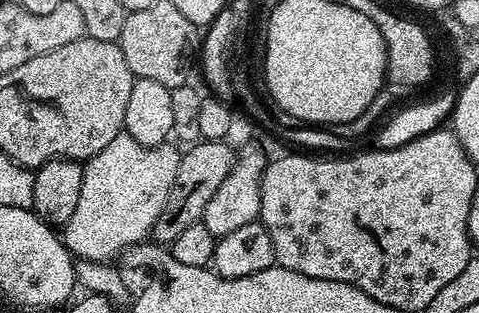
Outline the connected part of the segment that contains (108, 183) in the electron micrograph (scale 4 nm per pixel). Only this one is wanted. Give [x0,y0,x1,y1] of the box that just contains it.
[63,131,181,263]

